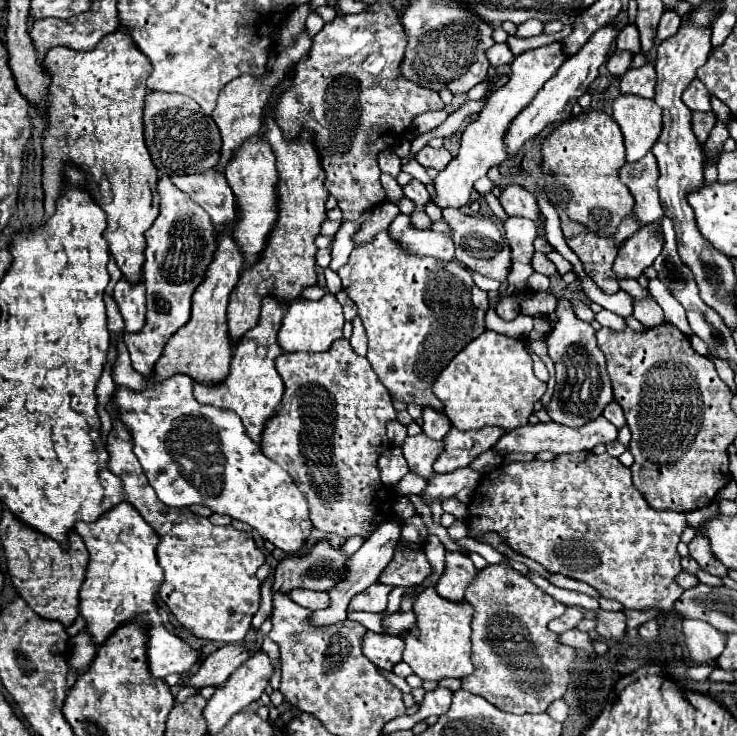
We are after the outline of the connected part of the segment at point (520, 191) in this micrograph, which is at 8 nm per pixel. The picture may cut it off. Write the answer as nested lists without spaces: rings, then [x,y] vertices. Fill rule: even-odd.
[[[507,186],[499,194],[499,202],[509,216],[525,216],[539,224],[539,206],[531,192],[521,186]]]

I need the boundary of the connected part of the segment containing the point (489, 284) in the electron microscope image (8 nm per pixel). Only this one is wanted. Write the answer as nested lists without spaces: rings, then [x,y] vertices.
[[[469,270],[469,274],[473,276],[473,282],[481,288],[481,290],[485,290],[485,292],[489,292],[489,290],[499,290],[499,282],[497,280],[491,280],[491,278],[485,278],[485,276],[481,276],[481,274],[475,274],[475,272],[471,272]]]

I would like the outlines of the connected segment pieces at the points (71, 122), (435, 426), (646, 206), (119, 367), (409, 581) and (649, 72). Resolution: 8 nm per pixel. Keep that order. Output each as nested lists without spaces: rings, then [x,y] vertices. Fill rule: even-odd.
[[[119,28],[101,38],[101,44],[91,52],[77,52],[65,46],[51,48],[43,68],[51,78],[45,96],[45,132],[41,140],[45,218],[55,212],[63,162],[69,160],[85,172],[89,194],[107,214],[105,238],[119,270],[127,280],[137,282],[145,262],[145,232],[155,222],[159,210],[159,170],[153,166],[143,140],[145,80],[151,74],[151,62],[129,42],[129,34]]]
[[[423,408],[423,432],[425,436],[429,436],[431,440],[441,440],[447,430],[449,430],[449,418],[431,410],[431,408]]]
[[[649,152],[641,162],[627,162],[619,172],[621,182],[631,190],[635,208],[631,218],[625,218],[617,228],[617,242],[633,236],[641,226],[651,224],[663,216],[661,198],[657,194],[657,160]]]
[[[123,340],[117,342],[117,348],[119,348],[119,356],[117,356],[117,362],[113,364],[113,382],[117,386],[127,386],[131,390],[143,390],[145,378],[131,368],[129,352],[127,352]]]
[[[399,540],[393,562],[381,572],[379,582],[389,586],[419,586],[429,574],[431,564],[427,562],[423,550],[419,552],[401,552],[403,544]]]
[[[647,62],[641,68],[629,68],[627,74],[621,78],[621,92],[639,94],[643,98],[653,98],[653,94],[655,94],[653,62]]]

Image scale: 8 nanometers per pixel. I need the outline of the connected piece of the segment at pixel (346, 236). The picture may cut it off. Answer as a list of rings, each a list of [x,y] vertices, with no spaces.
[[[367,211],[357,220],[353,220],[353,222],[343,220],[343,224],[341,224],[339,232],[335,234],[335,240],[333,240],[333,244],[331,244],[331,258],[333,258],[333,260],[331,260],[331,264],[329,264],[329,268],[331,268],[331,270],[335,270],[335,272],[337,272],[341,266],[345,266],[345,264],[347,264],[349,254],[353,252],[351,236],[353,236],[353,232],[355,232],[363,222],[370,218],[371,214],[372,211]]]

